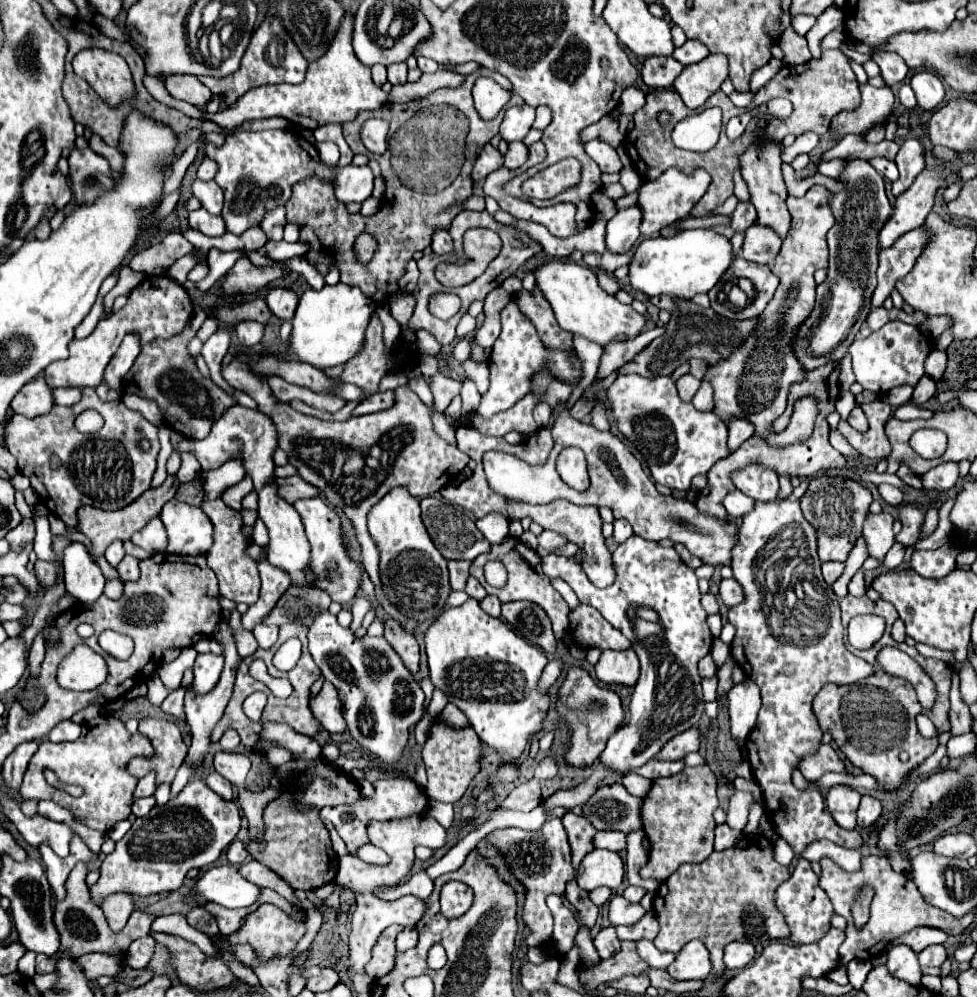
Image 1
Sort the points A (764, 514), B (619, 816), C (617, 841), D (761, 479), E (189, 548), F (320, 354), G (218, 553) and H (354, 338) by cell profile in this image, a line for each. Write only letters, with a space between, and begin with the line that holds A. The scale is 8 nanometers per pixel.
A
B
C
D
E
F H
G

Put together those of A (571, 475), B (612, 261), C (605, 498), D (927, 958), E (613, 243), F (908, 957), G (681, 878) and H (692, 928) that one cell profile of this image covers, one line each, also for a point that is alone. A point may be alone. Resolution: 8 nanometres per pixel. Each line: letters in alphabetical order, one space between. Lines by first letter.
A
B
C
D
E
F
G H

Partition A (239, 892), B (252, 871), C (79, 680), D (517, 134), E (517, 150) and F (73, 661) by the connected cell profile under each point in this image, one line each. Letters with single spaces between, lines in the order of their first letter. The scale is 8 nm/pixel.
A
B
C F
D
E

